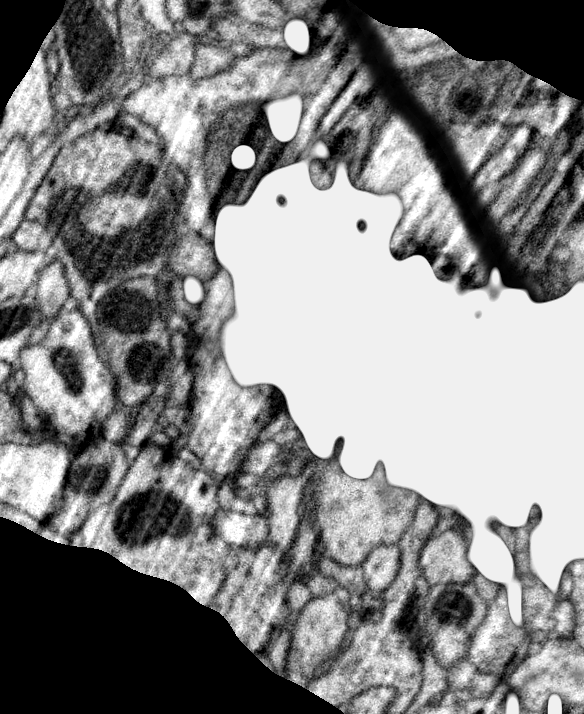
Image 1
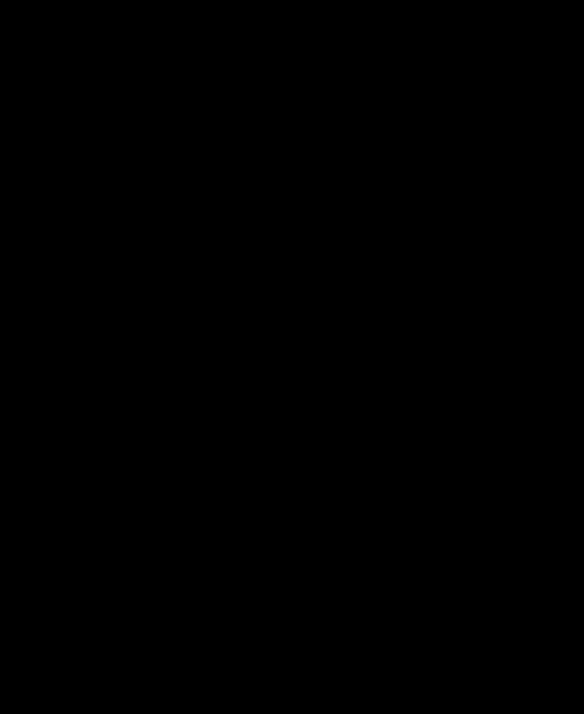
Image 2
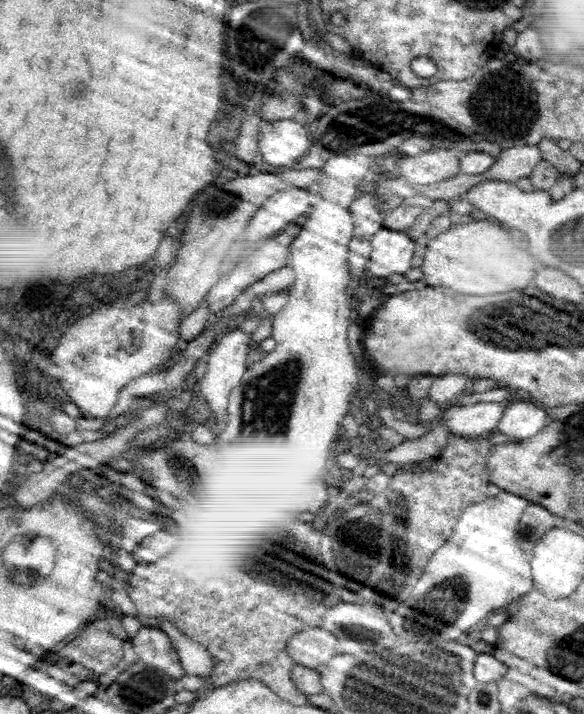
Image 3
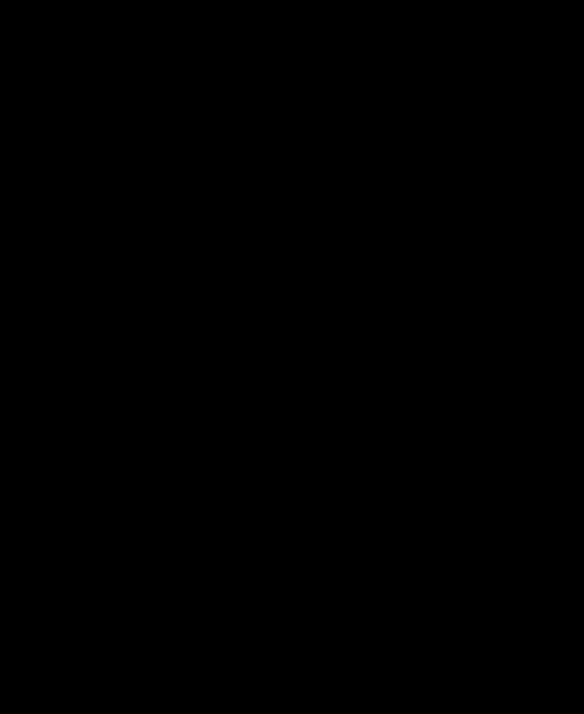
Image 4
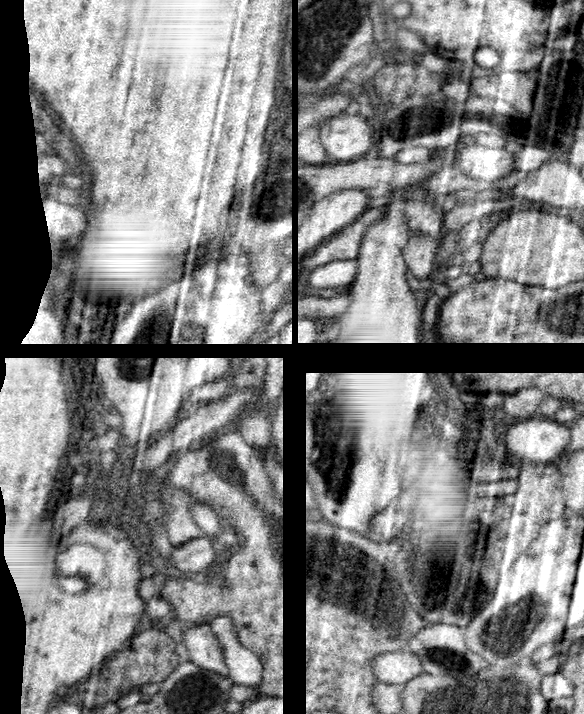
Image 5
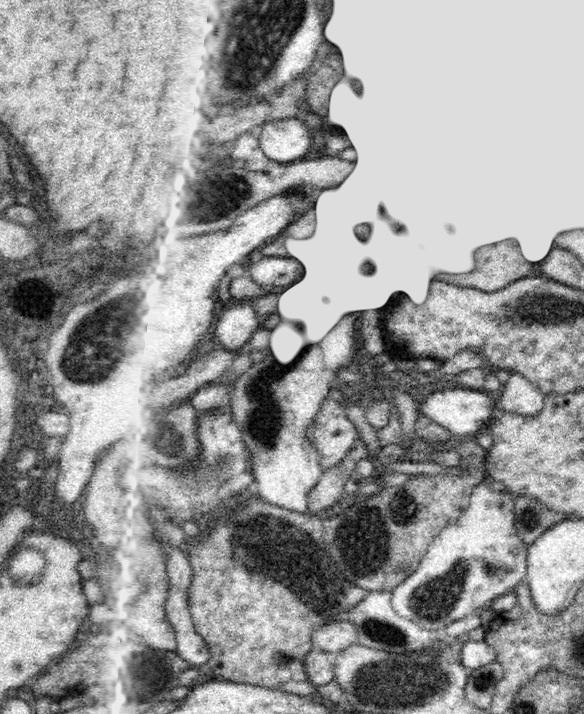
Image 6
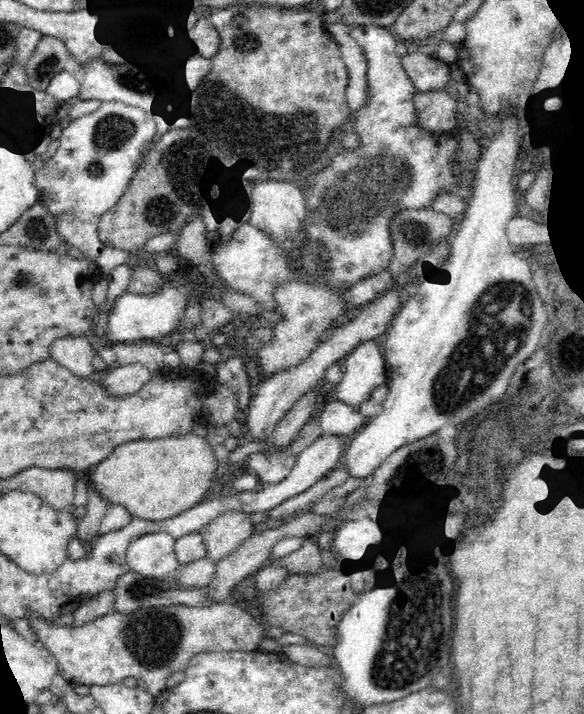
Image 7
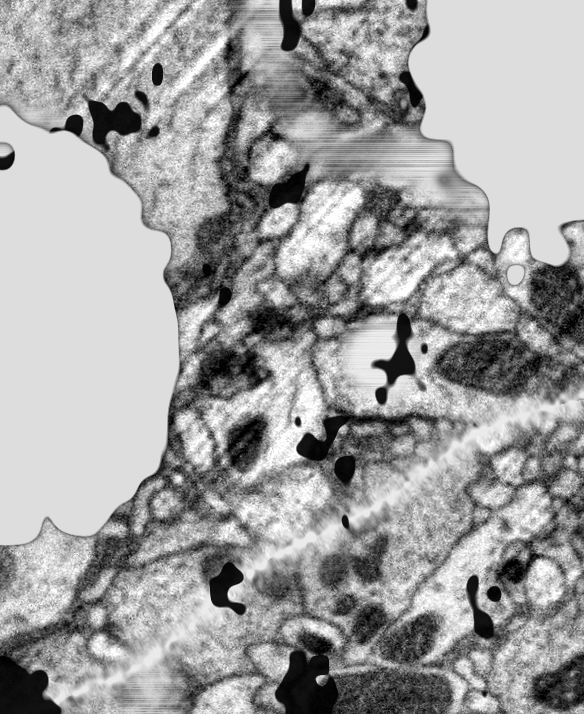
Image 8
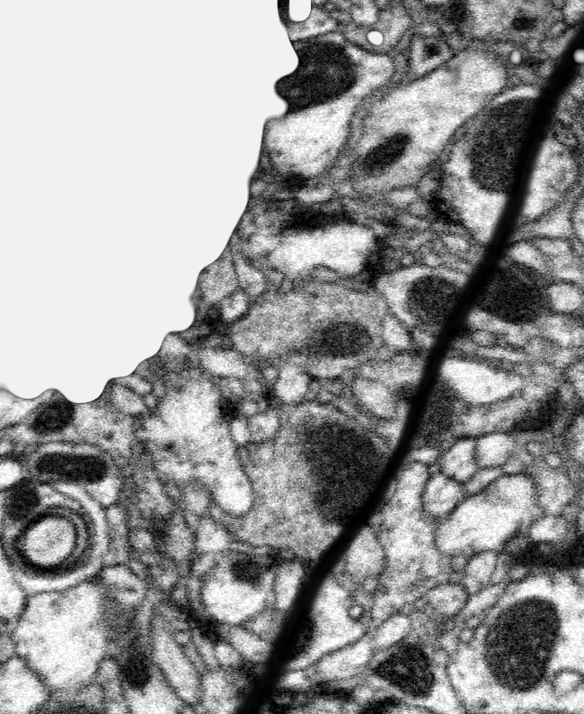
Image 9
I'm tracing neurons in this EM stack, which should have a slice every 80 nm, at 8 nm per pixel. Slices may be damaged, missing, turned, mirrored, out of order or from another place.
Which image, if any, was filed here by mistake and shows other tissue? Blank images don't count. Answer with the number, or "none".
9

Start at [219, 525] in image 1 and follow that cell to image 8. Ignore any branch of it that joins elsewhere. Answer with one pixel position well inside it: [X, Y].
[508, 467]

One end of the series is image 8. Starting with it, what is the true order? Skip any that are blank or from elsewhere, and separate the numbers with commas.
8, 3, 5, 6, 7, 1

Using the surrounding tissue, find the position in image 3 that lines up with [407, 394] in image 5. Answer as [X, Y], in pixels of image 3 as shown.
[334, 372]

